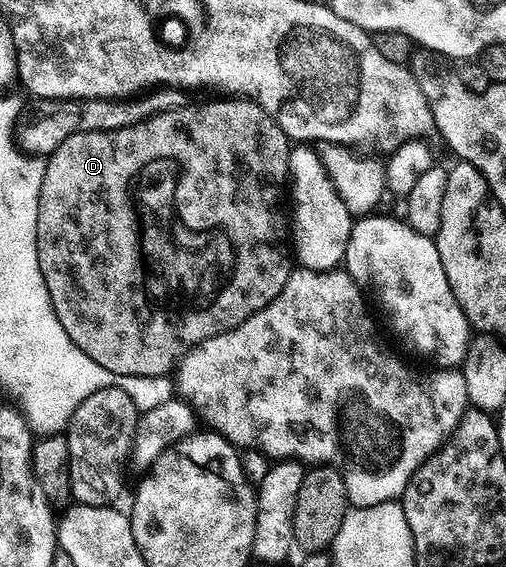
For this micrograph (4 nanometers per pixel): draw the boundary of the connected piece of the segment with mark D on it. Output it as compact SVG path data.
M229 96L226 102L201 102L180 106L167 112L153 114L145 122L140 122L127 128L118 130L108 130L107 132L79 132L75 136L67 136L59 148L55 148L53 153L48 155L45 171L43 172L43 188L39 188L39 220L37 221L37 255L39 256L39 268L43 272L43 280L47 284L47 292L51 296L51 305L59 324L63 324L63 332L71 336L71 340L83 352L87 352L90 362L107 368L107 372L115 372L119 376L151 376L152 378L163 378L174 373L175 367L181 359L193 349L194 346L203 344L203 340L211 340L211 336L219 336L255 316L259 308L267 308L279 292L283 292L283 284L291 276L295 269L295 255L291 249L291 222L287 217L287 179L289 178L289 151L291 149L291 140L275 124L275 120L268 112L256 102L245 96Z

